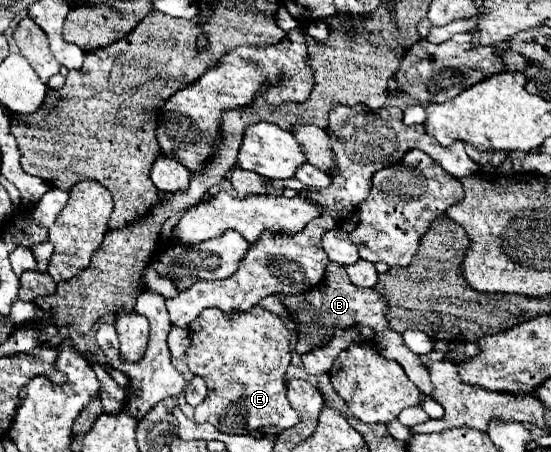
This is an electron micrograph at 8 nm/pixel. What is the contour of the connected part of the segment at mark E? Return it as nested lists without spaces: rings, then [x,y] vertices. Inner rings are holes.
[[[253,306],[245,312],[239,312],[237,316],[229,316],[219,308],[205,308],[189,324],[189,338],[191,346],[185,352],[185,362],[193,374],[201,376],[207,382],[209,388],[207,398],[195,408],[195,422],[209,422],[225,434],[251,434],[253,430],[269,424],[291,428],[299,422],[297,412],[291,408],[287,400],[285,372],[291,362],[291,334],[285,328],[281,316],[261,306]]]

